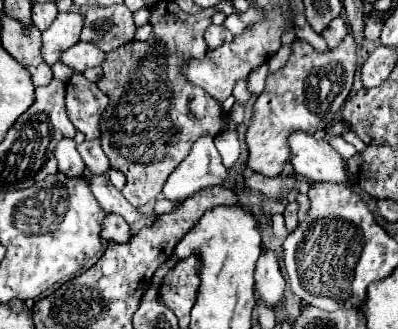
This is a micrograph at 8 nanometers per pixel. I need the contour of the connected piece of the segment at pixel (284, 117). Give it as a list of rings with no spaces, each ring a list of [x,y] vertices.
[[[351,34],[347,36],[347,40],[343,40],[339,48],[325,54],[309,48],[305,40],[293,42],[289,62],[267,78],[267,86],[253,106],[253,118],[245,134],[249,150],[247,166],[253,172],[263,176],[279,176],[285,162],[289,160],[287,136],[295,132],[295,128],[303,128],[305,132],[315,134],[317,130],[323,130],[333,122],[353,86],[353,76],[357,68],[355,52],[357,48]]]

